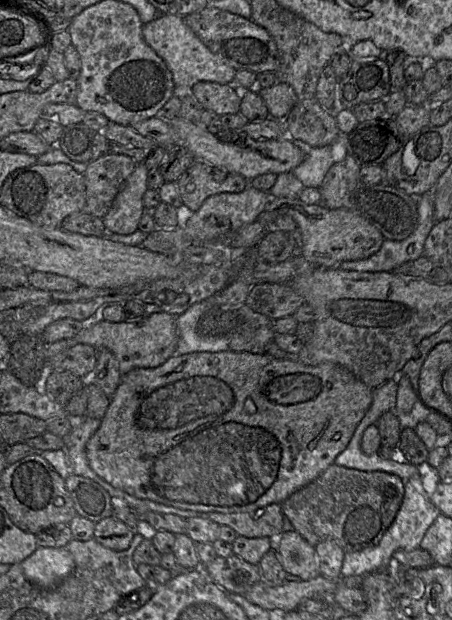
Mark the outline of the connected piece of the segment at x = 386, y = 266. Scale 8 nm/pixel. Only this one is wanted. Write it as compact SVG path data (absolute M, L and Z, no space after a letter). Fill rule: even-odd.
M424 193L418 200L418 215L417 227L405 240L385 239L380 249L370 257L341 262L338 268L344 271L389 272L423 256L425 241L436 223L430 194Z

